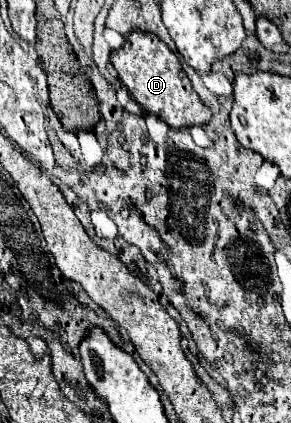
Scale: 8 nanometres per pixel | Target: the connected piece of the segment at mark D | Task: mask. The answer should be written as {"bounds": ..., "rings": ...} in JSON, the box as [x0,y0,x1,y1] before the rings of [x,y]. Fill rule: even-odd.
{"bounds":[111,32,211,128],"rings":[[[131,32],[125,38],[125,44],[119,50],[111,52],[111,64],[117,70],[117,78],[131,92],[137,104],[147,112],[165,120],[171,128],[189,128],[205,126],[211,120],[211,112],[199,100],[191,88],[191,80],[183,72],[177,56],[149,32]]]}

